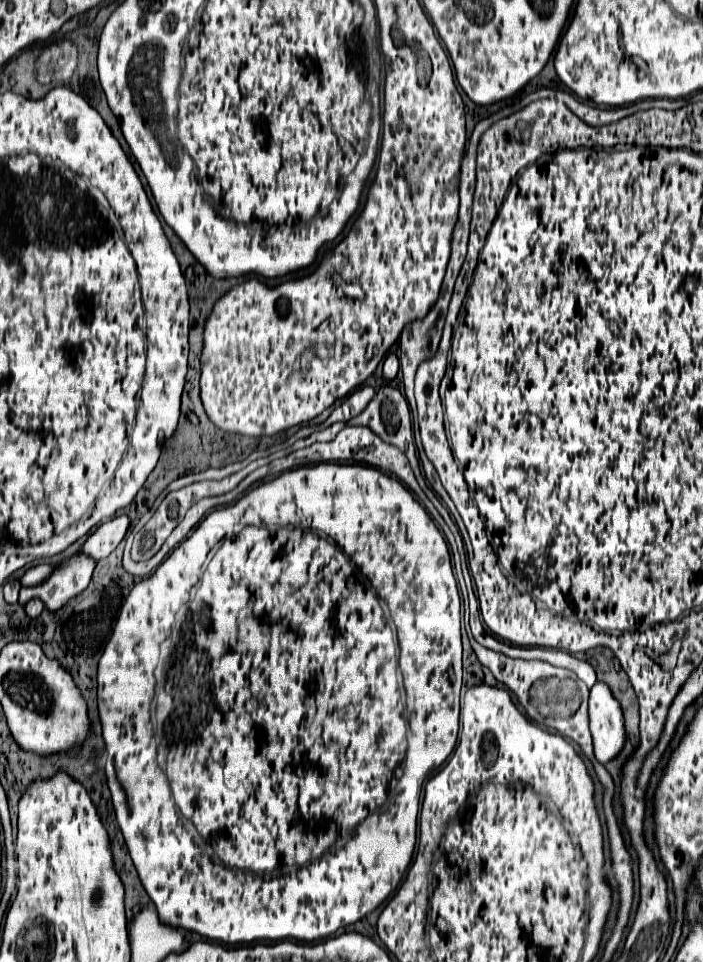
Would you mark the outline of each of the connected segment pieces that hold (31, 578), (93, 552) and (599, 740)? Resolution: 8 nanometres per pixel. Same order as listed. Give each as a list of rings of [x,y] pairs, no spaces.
[[[43,563],[43,565],[35,565],[35,567],[31,567],[31,569],[25,571],[25,575],[21,577],[21,585],[23,585],[23,587],[35,587],[35,585],[41,585],[43,581],[49,579],[49,575],[51,575],[57,567],[59,567],[59,565],[47,565],[47,563]]]
[[[115,517],[103,525],[99,525],[81,545],[81,549],[77,551],[79,555],[87,555],[93,557],[93,561],[101,561],[105,559],[111,551],[115,551],[115,547],[121,543],[121,539],[125,537],[125,531],[129,527],[129,517]]]
[[[597,681],[589,693],[589,729],[599,763],[607,763],[621,751],[625,743],[621,707],[609,687],[601,681]]]

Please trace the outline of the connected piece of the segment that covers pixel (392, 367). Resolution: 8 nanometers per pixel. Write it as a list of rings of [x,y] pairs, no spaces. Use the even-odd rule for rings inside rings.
[[[391,353],[391,355],[387,355],[387,359],[383,363],[383,379],[393,381],[397,377],[397,373],[399,373],[399,361],[397,361],[397,355]]]

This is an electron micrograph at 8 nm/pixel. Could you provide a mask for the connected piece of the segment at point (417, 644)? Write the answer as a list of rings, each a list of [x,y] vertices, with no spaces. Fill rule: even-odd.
[[[325,462],[313,465],[301,465],[295,469],[291,469],[291,471],[285,471],[285,473],[281,473],[279,477],[275,477],[273,481],[260,483],[257,488],[255,488],[255,491],[258,491],[258,497],[260,494],[259,492],[261,492],[262,501],[250,501],[250,497],[245,495],[238,500],[238,503],[236,502],[234,505],[232,504],[217,509],[213,511],[213,513],[209,513],[209,515],[199,523],[199,527],[193,531],[192,535],[183,541],[181,545],[179,545],[179,547],[177,547],[173,553],[157,567],[157,571],[155,571],[151,577],[139,581],[139,583],[131,589],[131,593],[129,593],[125,605],[121,607],[121,613],[119,613],[119,619],[117,619],[117,623],[115,623],[113,635],[111,635],[109,643],[105,645],[105,651],[103,651],[101,659],[99,659],[99,669],[97,669],[97,705],[99,705],[99,721],[101,721],[101,727],[103,727],[103,741],[105,741],[105,749],[111,751],[111,755],[113,755],[115,775],[117,775],[117,781],[119,781],[123,793],[125,793],[123,805],[121,805],[121,803],[119,803],[119,805],[113,803],[113,807],[115,807],[115,811],[117,811],[117,817],[119,817],[117,823],[119,823],[119,829],[121,829],[121,833],[123,833],[123,837],[125,837],[125,845],[127,845],[129,855],[131,855],[131,859],[133,859],[133,865],[135,865],[135,869],[137,869],[137,873],[139,873],[139,879],[141,879],[141,883],[143,883],[147,895],[149,895],[151,901],[155,903],[155,907],[157,907],[157,911],[159,911],[159,917],[163,917],[163,921],[167,921],[167,925],[183,927],[183,929],[195,931],[195,933],[199,933],[199,935],[203,935],[203,937],[209,937],[209,939],[213,939],[213,941],[223,941],[223,943],[229,943],[229,945],[233,945],[233,943],[251,943],[251,941],[281,941],[281,939],[299,939],[299,941],[315,941],[315,939],[323,939],[323,937],[327,937],[327,935],[333,935],[339,927],[351,925],[351,923],[357,923],[359,919],[363,919],[367,913],[371,913],[373,909],[377,909],[377,907],[379,907],[379,905],[381,905],[381,903],[383,903],[383,901],[399,887],[399,883],[401,883],[405,871],[407,871],[409,865],[411,865],[417,843],[419,793],[421,793],[423,783],[425,783],[431,771],[440,768],[442,764],[448,760],[451,751],[453,751],[457,745],[460,729],[460,694],[463,677],[461,628],[462,621],[464,626],[465,622],[463,620],[462,597],[458,582],[455,581],[455,575],[453,575],[449,547],[445,537],[443,537],[441,531],[435,527],[435,523],[431,521],[431,517],[429,517],[425,508],[413,499],[411,491],[409,491],[399,479],[393,479],[393,477],[389,477],[389,475],[381,473],[379,469],[373,469],[373,467],[369,465],[359,465],[359,463],[353,462]],[[205,533],[237,533],[237,535],[225,535],[225,537],[221,537],[221,539],[219,539],[219,537],[215,537],[215,539],[213,539],[213,537],[211,537],[211,539],[207,537],[207,539],[205,539],[205,537],[203,537]],[[329,539],[347,539],[347,553],[345,553],[337,543],[333,543],[333,541],[329,541]],[[217,543],[221,543],[219,551],[213,555],[211,563],[207,563],[207,567],[205,567],[203,573],[201,573],[201,567],[205,565],[205,561],[207,561],[207,557],[209,557],[209,551],[211,551]],[[363,575],[365,575],[371,583],[363,583],[363,581],[365,581]],[[380,599],[383,599],[383,601],[389,605],[389,609],[391,609],[390,615],[386,614],[386,611],[383,611],[383,603],[379,602],[381,601]],[[183,605],[185,605],[185,619],[183,619],[183,621],[175,621],[175,615],[177,615],[177,611],[179,611]],[[155,639],[161,639],[161,641],[165,639],[165,641],[163,641],[163,645],[161,645],[159,663],[157,663],[157,667],[155,667],[155,693],[153,693],[153,701],[151,701],[151,697],[147,697],[147,689],[149,689],[147,647],[155,647]],[[205,653],[207,653],[207,657],[209,657],[207,663],[211,665],[211,677],[209,677],[211,681],[209,681],[209,683],[207,683],[207,663],[205,663]],[[199,683],[207,683],[207,685],[205,685],[205,711],[201,711],[201,707],[197,707]],[[195,711],[201,711],[201,725],[195,725]],[[159,767],[165,771],[165,775],[167,775],[167,779],[169,779],[169,787],[171,787],[171,793],[173,793],[175,801],[165,801],[165,777],[161,775],[161,769],[159,769]],[[393,797],[395,797],[395,799],[391,801],[389,809],[383,811],[385,804],[389,804],[389,801]],[[199,835],[203,837],[203,841],[205,841],[207,847],[211,845],[211,853],[205,851],[205,845],[203,845],[203,841],[199,839]]]

